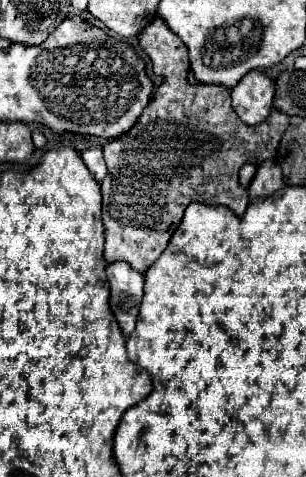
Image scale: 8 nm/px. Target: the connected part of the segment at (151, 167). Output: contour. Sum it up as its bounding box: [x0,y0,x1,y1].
[101,18,289,272]

